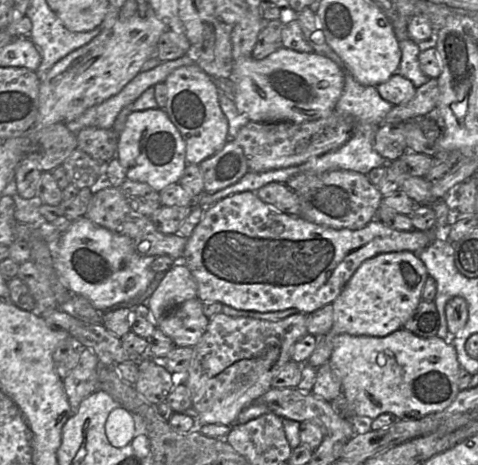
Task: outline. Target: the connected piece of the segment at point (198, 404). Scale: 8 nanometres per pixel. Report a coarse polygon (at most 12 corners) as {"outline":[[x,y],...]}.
{"outline":[[209,319],[178,381],[198,425],[232,426],[272,388],[307,332]]}

